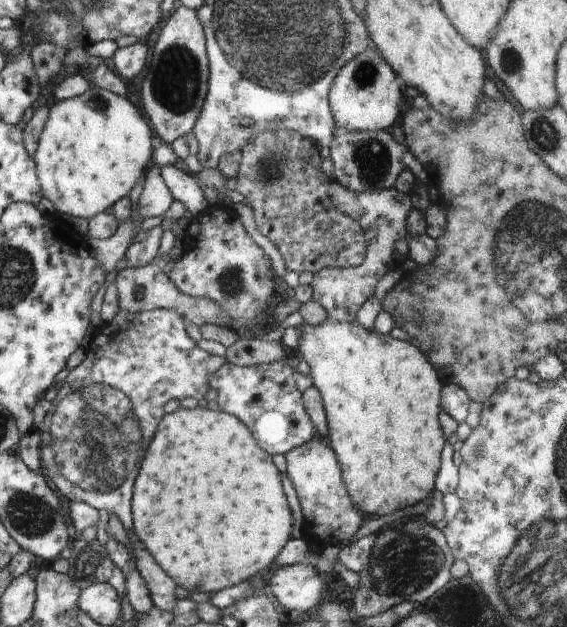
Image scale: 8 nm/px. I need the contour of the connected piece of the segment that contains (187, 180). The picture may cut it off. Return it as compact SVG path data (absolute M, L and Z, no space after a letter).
M175 165L162 166L160 170L174 200L186 206L191 218L197 218L210 207L203 194L203 187L200 187L189 174Z

